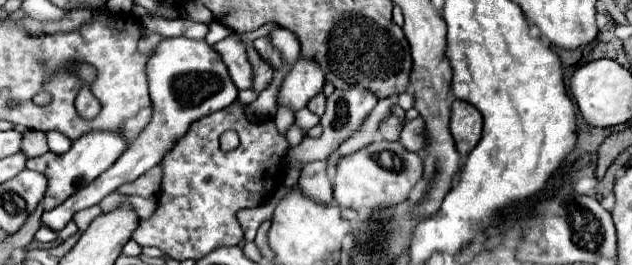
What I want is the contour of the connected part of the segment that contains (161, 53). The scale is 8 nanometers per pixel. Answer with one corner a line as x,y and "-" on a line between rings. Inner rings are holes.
163,38
153,50
151,58
147,60
147,80
153,102
153,116
149,126
137,136
137,140
131,142
125,154
107,172
95,178
89,186
75,192
71,198
67,198
67,202
59,204
53,210
45,210
45,226
49,226
55,232
63,230
75,212
99,204
109,192
117,190
127,182
137,180
149,168
157,166
165,158
169,148
173,148
177,140
181,140
181,136
189,130
193,120
223,110
237,98
237,88
233,86
221,56
205,40
197,42
189,38

